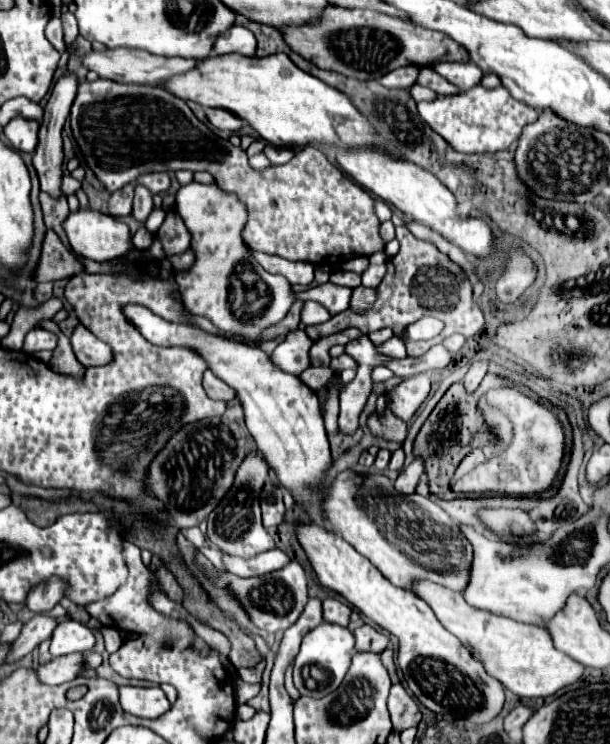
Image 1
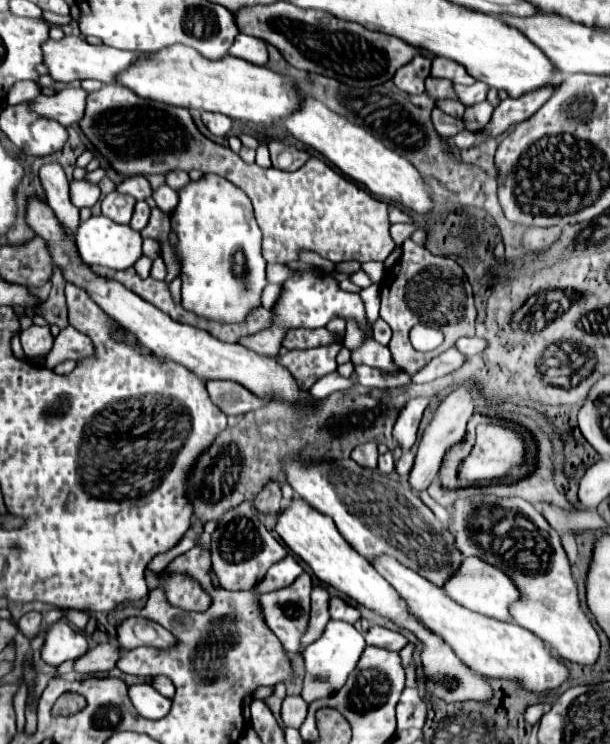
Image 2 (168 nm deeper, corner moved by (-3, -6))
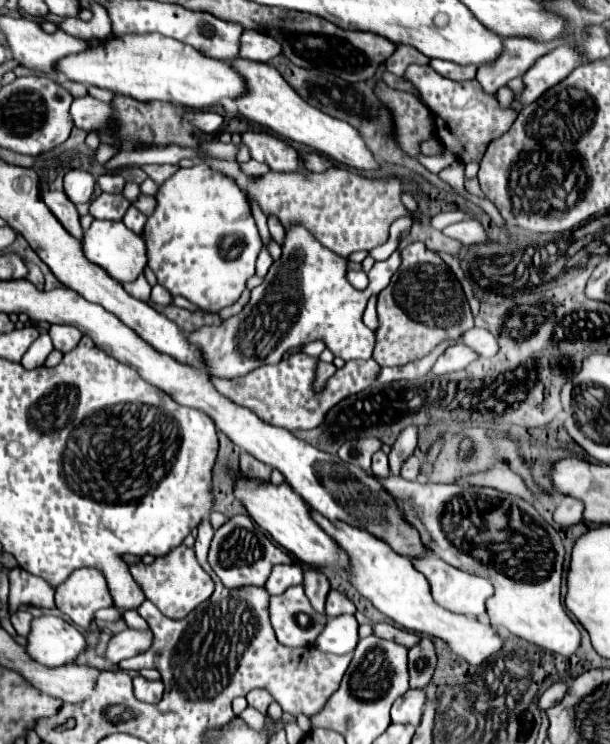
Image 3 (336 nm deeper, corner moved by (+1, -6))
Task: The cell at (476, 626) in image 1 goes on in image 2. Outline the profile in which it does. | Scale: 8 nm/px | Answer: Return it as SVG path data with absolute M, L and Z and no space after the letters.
M378 557L376 561L372 561L372 565L400 593L408 609L426 627L430 627L434 633L444 637L444 641L450 643L454 653L476 673L488 679L514 681L516 685L520 685L524 691L530 691L530 693L552 691L552 689L558 689L564 681L568 681L570 671L562 663L562 659L552 653L550 645L546 645L540 637L532 635L528 629L522 629L516 623L496 621L492 617L464 609L462 605L452 601L448 593L444 593L444 587L430 583L428 579L400 565L392 557Z

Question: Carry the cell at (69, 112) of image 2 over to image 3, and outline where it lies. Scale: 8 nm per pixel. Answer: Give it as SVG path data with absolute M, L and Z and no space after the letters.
M90 95L74 99L70 107L74 125L78 125L84 131L96 131L104 135L104 125L108 125L108 117L112 117L112 105L102 103Z

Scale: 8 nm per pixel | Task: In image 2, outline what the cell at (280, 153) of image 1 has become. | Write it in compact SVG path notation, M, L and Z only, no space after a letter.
M270 141L268 149L270 149L270 157L272 157L272 167L282 169L282 171L296 171L310 159L308 151L296 149L296 147L280 143L280 141Z

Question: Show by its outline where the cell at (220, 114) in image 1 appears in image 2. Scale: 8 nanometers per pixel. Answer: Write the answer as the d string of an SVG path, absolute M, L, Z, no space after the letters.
M202 113L202 123L210 129L210 133L224 137L232 129L232 119L222 113Z

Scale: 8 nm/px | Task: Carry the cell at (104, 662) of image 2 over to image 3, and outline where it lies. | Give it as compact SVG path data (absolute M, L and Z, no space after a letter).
M124 629L122 633L114 635L106 647L106 659L118 663L122 659L134 657L138 653L148 651L152 645L152 631L138 631L138 629Z

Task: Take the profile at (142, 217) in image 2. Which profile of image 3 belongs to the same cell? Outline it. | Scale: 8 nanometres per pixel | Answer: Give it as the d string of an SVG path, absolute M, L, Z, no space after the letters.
M130 207L130 209L126 211L126 215L124 215L122 221L124 221L124 225L126 225L130 231L134 231L136 235L140 235L142 229L144 229L146 217L144 217L140 211L136 211L136 207Z

